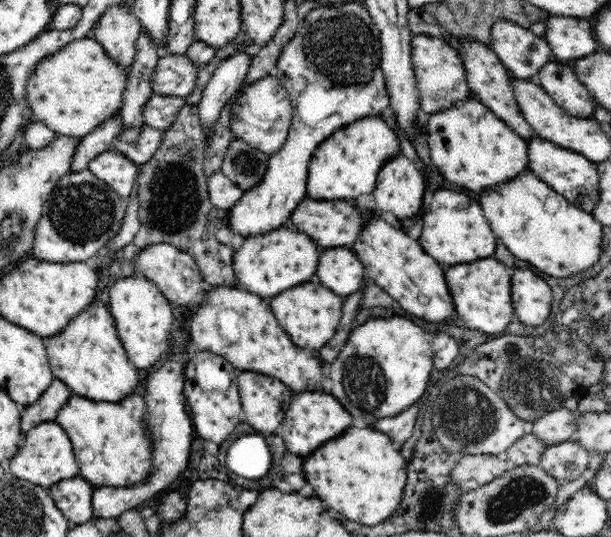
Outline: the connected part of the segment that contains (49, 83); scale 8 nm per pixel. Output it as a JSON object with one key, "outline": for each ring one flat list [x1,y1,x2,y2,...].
{"outline":[[93,38,73,41,59,52,49,54,36,65,31,78,27,79,27,102,33,119,43,122,49,129,69,137,85,137,87,133,109,121,124,103,128,71,120,69,116,62]]}

